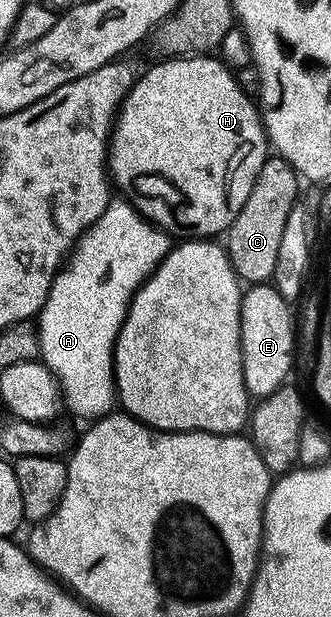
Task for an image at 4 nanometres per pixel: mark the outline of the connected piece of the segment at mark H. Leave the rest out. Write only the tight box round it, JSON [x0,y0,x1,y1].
[108,55,268,239]

